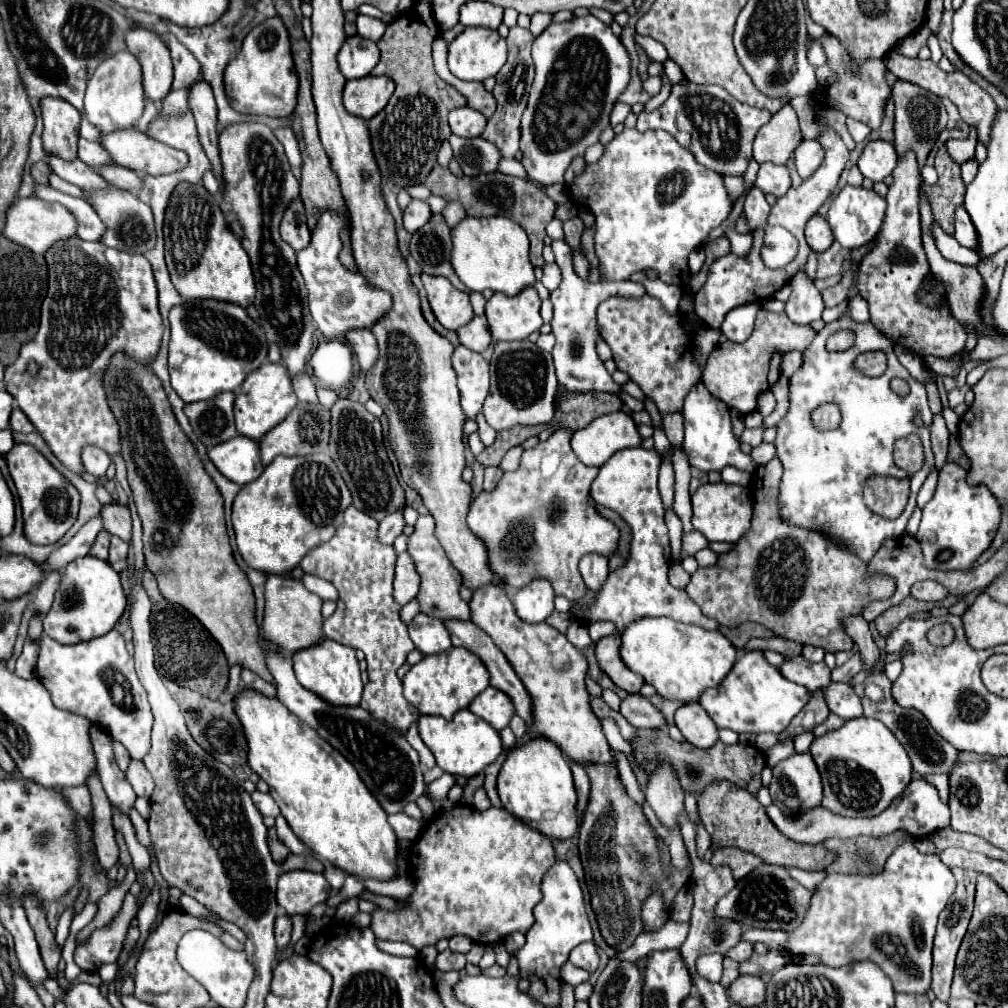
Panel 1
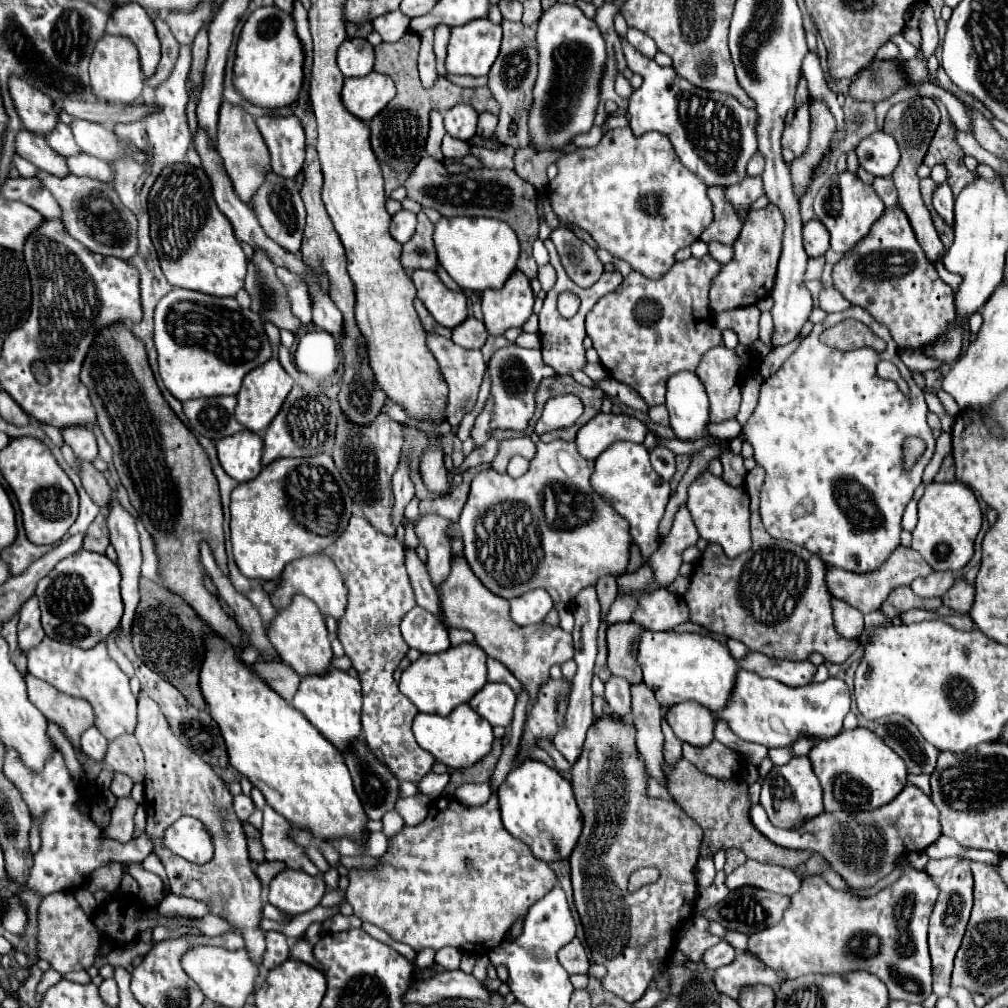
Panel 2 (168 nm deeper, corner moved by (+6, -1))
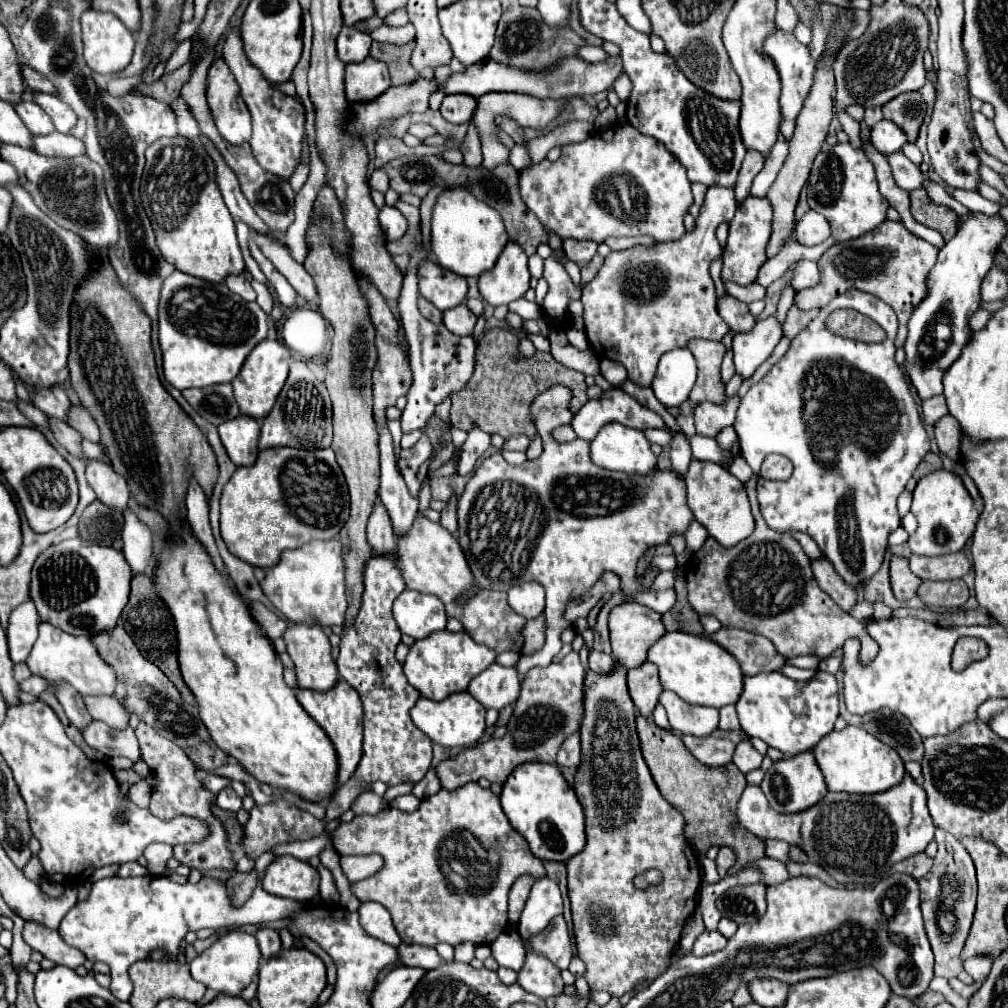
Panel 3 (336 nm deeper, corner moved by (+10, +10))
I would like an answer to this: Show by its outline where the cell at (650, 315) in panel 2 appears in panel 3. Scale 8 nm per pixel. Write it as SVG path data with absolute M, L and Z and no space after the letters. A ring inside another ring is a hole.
M712 186L704 196L702 210L696 218L696 226L692 232L686 232L680 240L674 242L656 242L652 248L636 244L628 250L610 252L604 258L602 268L598 270L596 278L582 288L582 304L584 304L584 322L586 322L586 336L592 346L592 352L598 360L614 360L626 366L628 378L640 386L650 386L656 374L658 360L664 352L684 348L694 338L704 340L722 340L730 328L722 322L716 310L716 290L714 280L710 278L708 266L714 258L722 254L722 246L716 240L716 228L722 222L730 222L736 212L734 190Z

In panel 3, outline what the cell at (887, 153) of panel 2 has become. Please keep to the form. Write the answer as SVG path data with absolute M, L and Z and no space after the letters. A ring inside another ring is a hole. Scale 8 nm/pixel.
M880 120L872 130L870 130L870 140L872 146L882 152L882 154L892 154L898 152L906 142L906 134L890 120Z

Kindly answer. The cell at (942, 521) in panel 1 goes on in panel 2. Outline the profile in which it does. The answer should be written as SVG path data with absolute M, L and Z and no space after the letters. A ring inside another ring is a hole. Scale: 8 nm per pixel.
M960 481L930 483L918 501L918 525L912 531L912 547L934 571L960 571L974 553L974 541L982 525L982 511L976 495Z

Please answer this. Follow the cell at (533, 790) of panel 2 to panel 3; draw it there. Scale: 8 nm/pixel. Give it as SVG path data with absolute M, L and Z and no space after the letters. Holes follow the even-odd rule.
M530 762L518 766L504 782L500 802L512 828L526 838L536 858L568 862L586 846L582 806L556 764Z

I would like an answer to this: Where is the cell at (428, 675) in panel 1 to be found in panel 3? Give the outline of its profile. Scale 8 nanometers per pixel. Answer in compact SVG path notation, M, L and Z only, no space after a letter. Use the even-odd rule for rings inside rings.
M438 630L430 638L416 640L406 656L404 674L408 682L430 700L444 700L454 692L464 692L474 676L486 670L496 658L496 652L484 644L478 644L466 632Z

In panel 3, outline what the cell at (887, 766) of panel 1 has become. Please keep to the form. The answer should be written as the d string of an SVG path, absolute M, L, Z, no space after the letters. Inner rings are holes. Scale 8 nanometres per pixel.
M846 726L840 732L830 732L818 746L814 748L816 762L826 778L828 790L832 792L850 792L850 794L876 794L884 792L898 782L902 782L906 770L902 758L890 750L884 742L878 742L872 734L858 726Z

